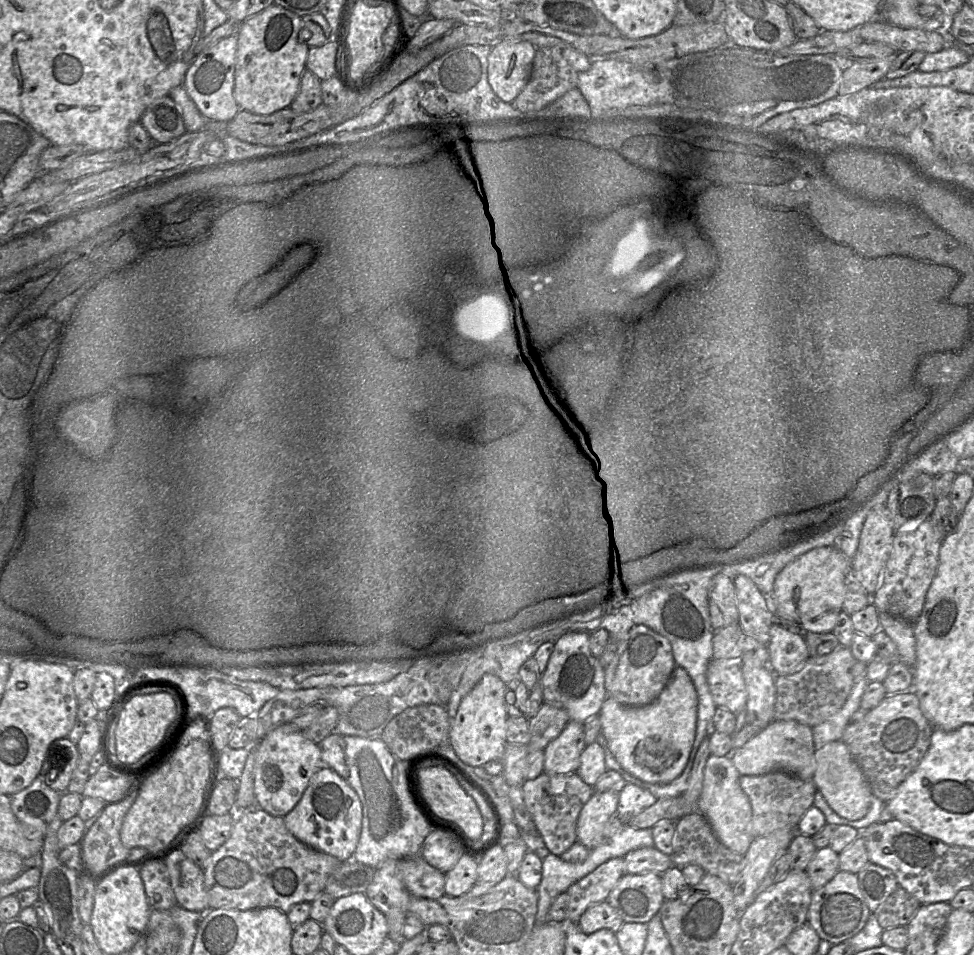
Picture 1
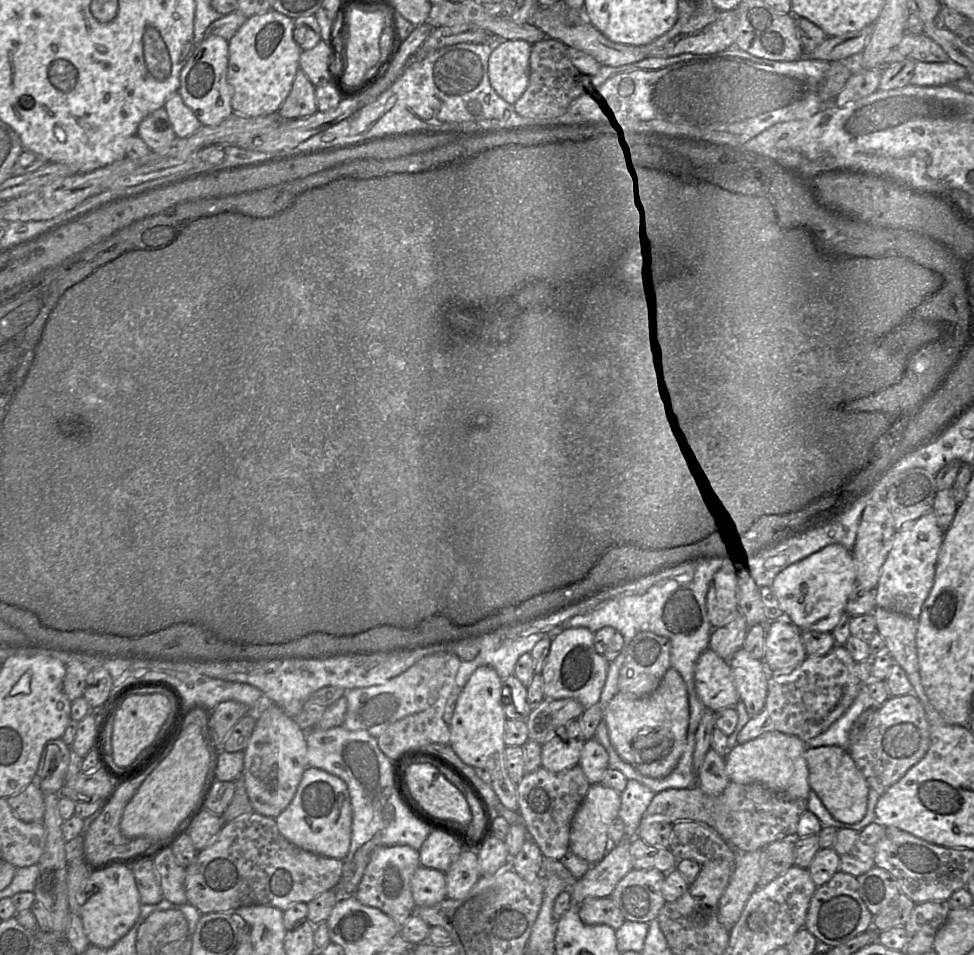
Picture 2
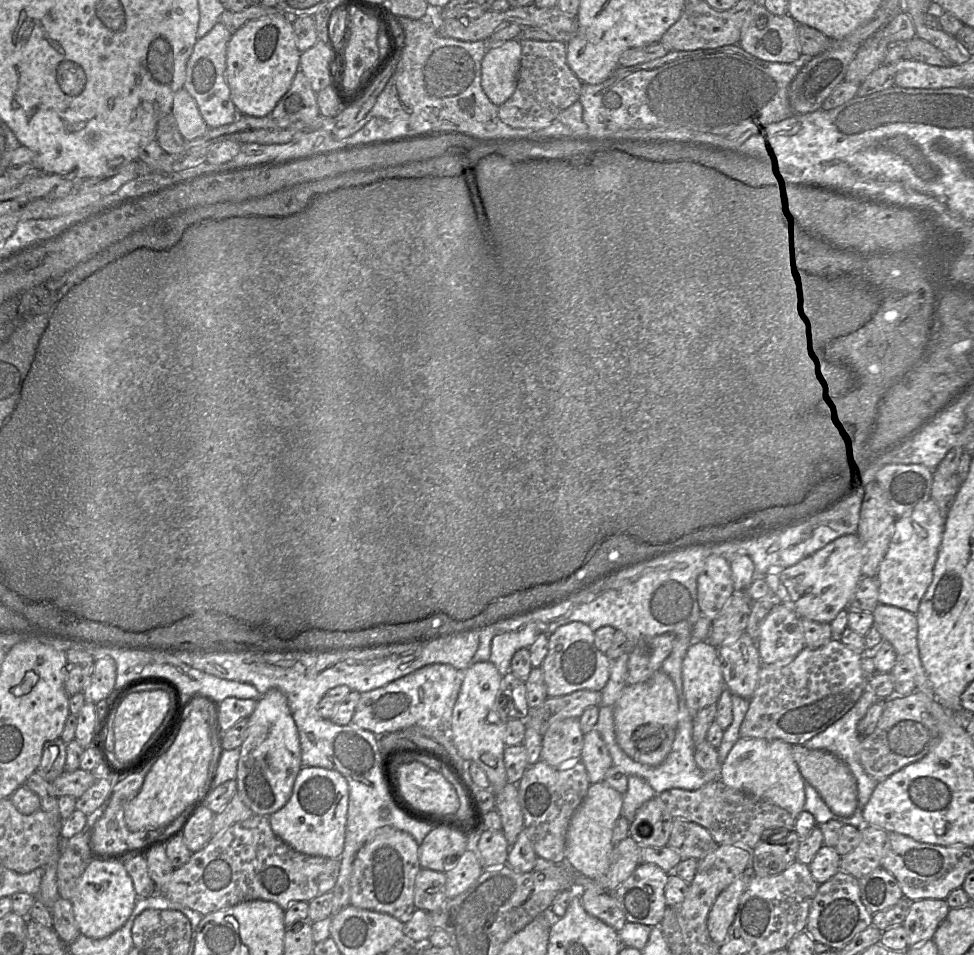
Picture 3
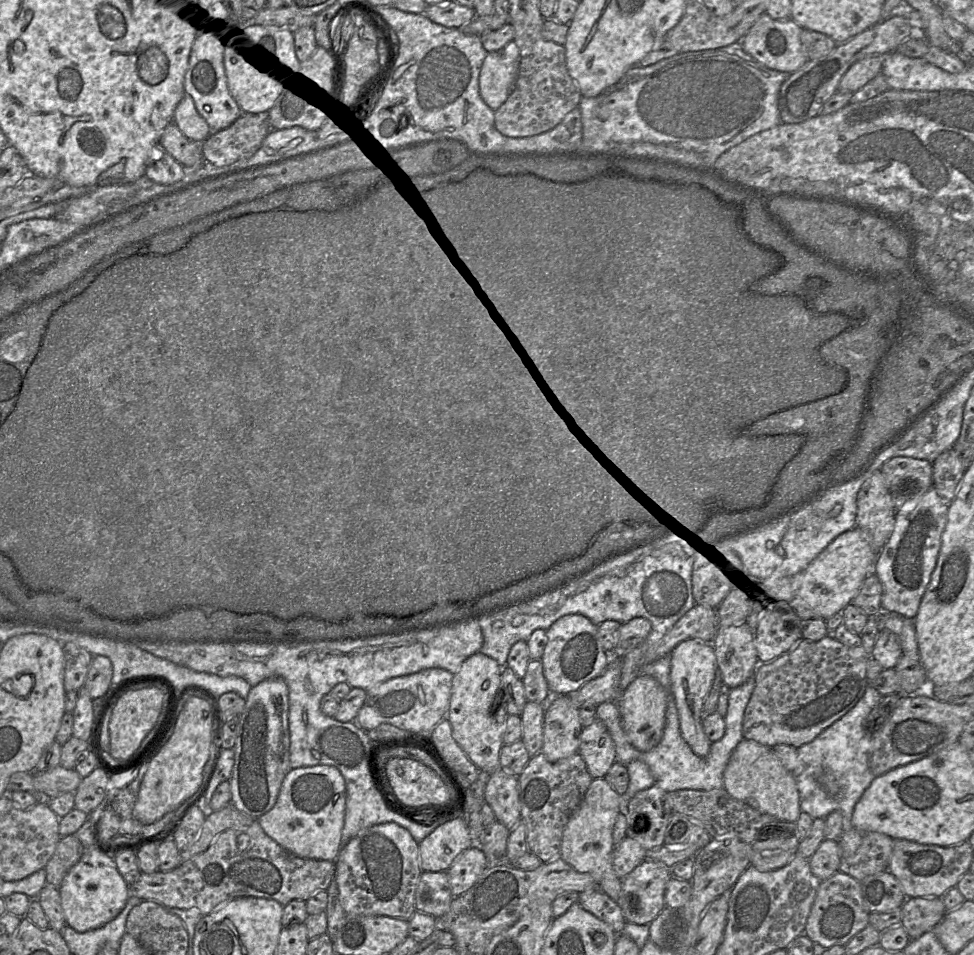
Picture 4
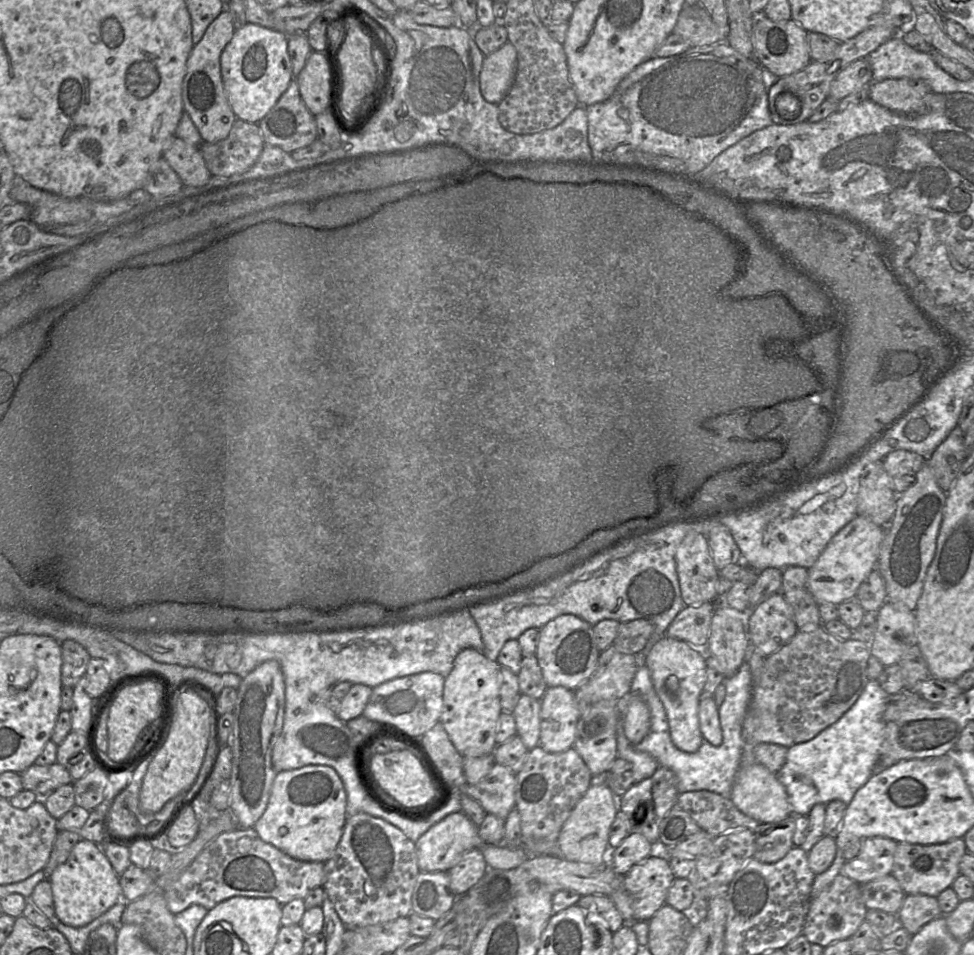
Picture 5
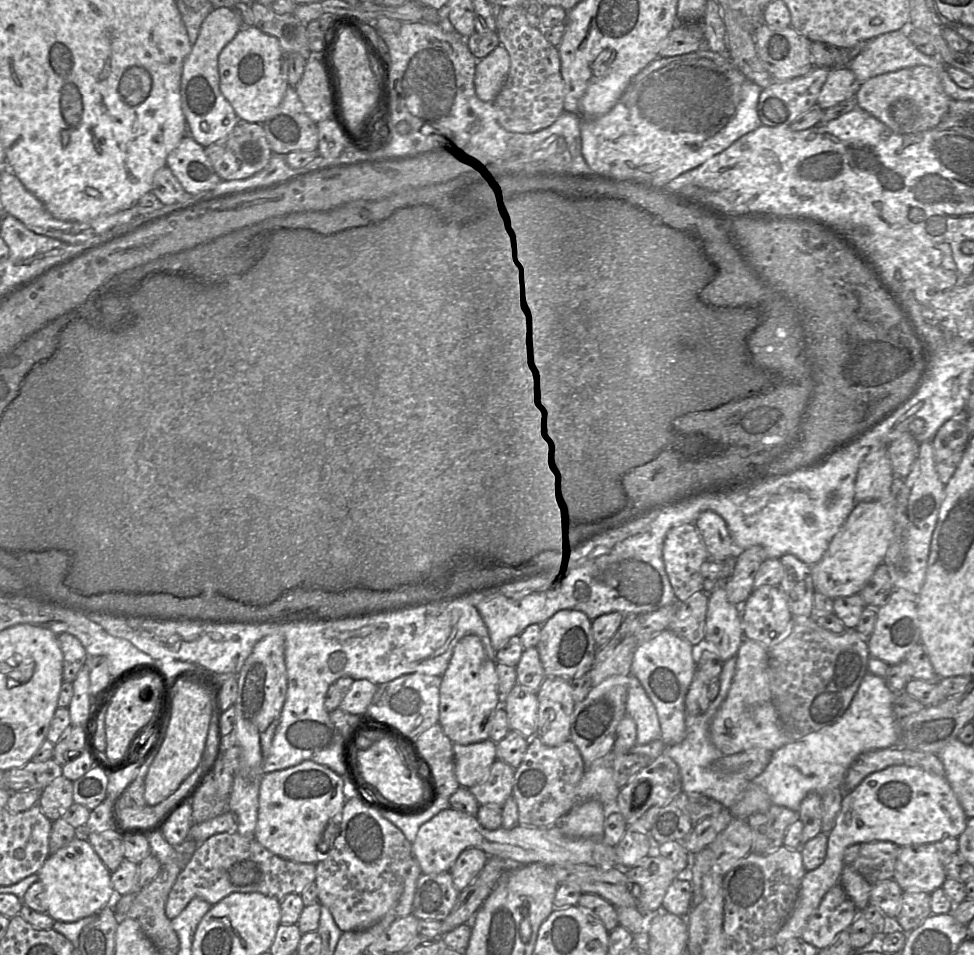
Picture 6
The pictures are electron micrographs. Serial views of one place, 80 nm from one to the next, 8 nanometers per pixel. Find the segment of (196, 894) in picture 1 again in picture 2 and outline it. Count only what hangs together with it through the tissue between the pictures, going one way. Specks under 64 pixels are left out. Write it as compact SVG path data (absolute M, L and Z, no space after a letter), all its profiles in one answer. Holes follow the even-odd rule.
M171 848L164 850L155 860L163 896L174 904L187 904L185 891L185 868L182 867Z

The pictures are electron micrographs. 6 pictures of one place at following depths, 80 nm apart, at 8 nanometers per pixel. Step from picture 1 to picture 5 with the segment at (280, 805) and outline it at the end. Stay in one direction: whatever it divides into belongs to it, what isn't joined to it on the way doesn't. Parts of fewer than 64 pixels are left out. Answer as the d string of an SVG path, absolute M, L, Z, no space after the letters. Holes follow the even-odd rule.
M268 660L251 671L241 681L234 707L236 726L232 734L232 773L230 810L241 828L254 827L264 814L277 771L272 763L272 753L280 738L285 715L285 678L280 664Z

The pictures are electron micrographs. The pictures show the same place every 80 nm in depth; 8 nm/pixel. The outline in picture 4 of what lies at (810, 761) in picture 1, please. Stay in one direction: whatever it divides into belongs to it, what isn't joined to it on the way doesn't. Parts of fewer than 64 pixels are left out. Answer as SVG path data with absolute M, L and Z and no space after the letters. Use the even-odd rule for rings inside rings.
M743 739L733 751L723 775L724 788L735 799L774 816L795 822L801 813L796 777L785 768L772 748Z

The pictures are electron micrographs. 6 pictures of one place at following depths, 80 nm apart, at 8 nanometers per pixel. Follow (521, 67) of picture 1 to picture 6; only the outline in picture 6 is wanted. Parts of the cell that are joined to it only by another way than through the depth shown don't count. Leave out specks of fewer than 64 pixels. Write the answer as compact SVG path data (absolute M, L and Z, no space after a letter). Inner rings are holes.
M503 45L478 60L475 73L475 90L484 102L494 102L503 88L510 70L510 56Z

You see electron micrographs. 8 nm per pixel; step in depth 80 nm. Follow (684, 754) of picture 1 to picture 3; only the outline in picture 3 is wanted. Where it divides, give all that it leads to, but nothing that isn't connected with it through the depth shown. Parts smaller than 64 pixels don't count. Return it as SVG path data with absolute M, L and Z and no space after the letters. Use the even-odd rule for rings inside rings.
M663 671L648 680L626 685L613 706L616 741L631 759L648 766L660 765L671 751L678 724L678 696L671 678Z

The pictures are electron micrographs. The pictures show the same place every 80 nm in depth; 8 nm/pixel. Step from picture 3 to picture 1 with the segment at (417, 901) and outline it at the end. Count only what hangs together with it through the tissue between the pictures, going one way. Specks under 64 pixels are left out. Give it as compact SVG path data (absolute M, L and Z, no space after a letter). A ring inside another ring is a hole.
M420 855L399 859L397 870L411 896L438 899L445 894L445 874L429 865Z

